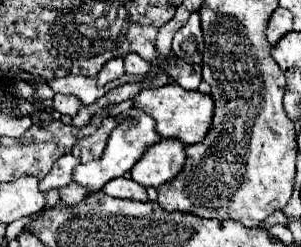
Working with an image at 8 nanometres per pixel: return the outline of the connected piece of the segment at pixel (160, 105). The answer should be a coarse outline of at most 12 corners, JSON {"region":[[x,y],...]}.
{"region":[[177,83],[143,89],[135,107],[185,145],[211,129],[213,97]]}

